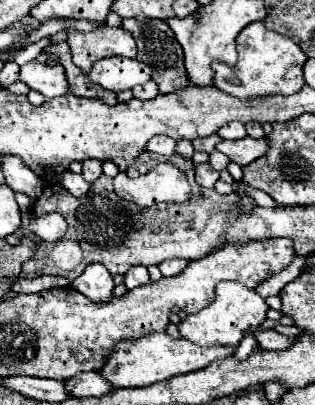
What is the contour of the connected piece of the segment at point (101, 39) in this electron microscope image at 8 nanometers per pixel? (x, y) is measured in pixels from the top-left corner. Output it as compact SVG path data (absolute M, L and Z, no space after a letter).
M98 27L90 33L68 29L68 45L72 51L72 61L84 73L92 69L92 65L104 57L136 57L136 43L130 31L122 27Z

